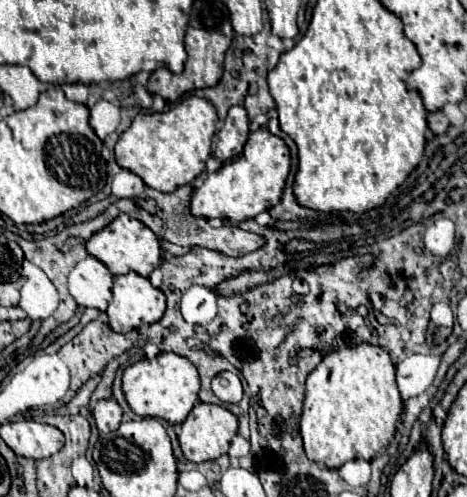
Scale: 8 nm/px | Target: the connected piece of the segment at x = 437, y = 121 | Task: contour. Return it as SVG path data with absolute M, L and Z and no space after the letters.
M434 110L434 112L428 114L428 126L430 126L430 130L432 130L434 134L444 134L446 128L450 126L450 122L448 122L448 118L444 116L442 110Z

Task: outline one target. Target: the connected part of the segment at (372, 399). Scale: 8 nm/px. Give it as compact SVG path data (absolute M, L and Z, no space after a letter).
M358 344L334 350L306 378L306 398L300 418L300 434L310 460L328 468L340 468L354 458L372 460L390 444L402 412L394 366L382 346Z

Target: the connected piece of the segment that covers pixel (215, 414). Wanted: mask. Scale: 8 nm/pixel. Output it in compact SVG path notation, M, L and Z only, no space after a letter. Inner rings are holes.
M198 402L192 408L192 412L188 414L188 418L182 422L180 432L178 432L178 440L180 440L182 452L188 460L206 462L206 460L216 460L218 456L226 454L230 448L230 440L234 438L236 432L238 432L238 420L230 410L226 410L224 406Z

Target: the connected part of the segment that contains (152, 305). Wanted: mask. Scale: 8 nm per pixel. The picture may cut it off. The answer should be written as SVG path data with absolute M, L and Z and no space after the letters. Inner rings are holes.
M128 272L114 278L112 300L108 304L110 328L126 334L142 324L152 324L162 318L166 310L166 296L154 288L148 278Z

